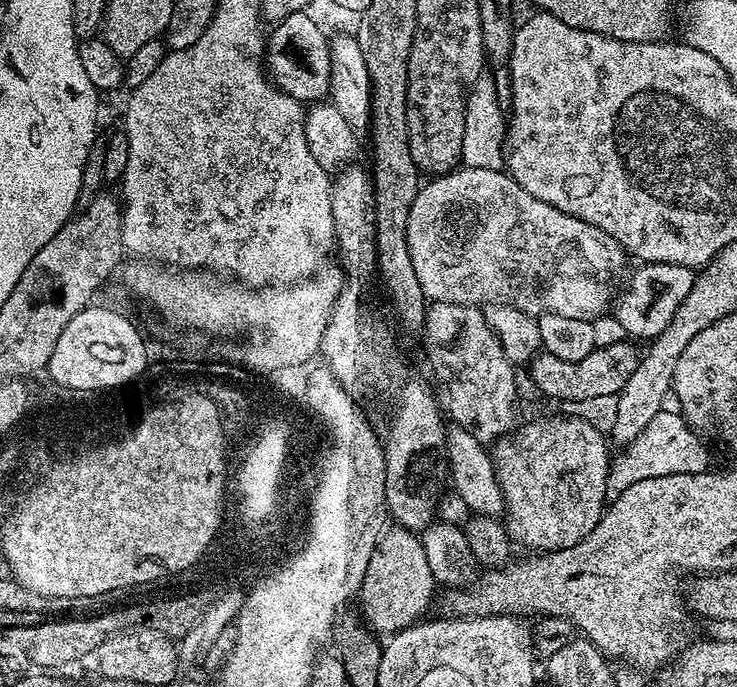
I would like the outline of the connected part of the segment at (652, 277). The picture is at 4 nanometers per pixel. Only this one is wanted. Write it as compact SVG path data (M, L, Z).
M645 263L633 274L628 289L619 293L614 304L614 320L623 326L629 337L645 336L645 341L655 340L670 326L676 311L690 294L693 279L693 269L686 266Z

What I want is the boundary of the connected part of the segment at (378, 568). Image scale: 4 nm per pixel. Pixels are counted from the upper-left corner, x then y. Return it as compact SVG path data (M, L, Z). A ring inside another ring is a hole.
M393 529L380 538L372 552L358 593L363 602L365 623L377 633L395 634L417 623L426 614L424 612L436 590L423 541L409 529Z

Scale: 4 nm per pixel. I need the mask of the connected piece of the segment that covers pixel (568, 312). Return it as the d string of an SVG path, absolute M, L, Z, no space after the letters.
M453 170L445 172L429 179L432 181L429 184L427 181L421 187L420 193L414 198L414 206L410 206L410 218L406 218L406 246L410 246L410 262L414 262L414 274L418 274L418 286L422 286L425 301L437 300L438 303L449 304L449 306L458 304L469 306L512 305L535 318L549 312L550 314L562 314L562 318L576 318L589 322L599 321L604 316L602 315L603 312L607 308L609 311L613 307L614 297L618 292L616 279L623 274L624 260L626 261L623 246L614 238L610 238L610 234L606 234L606 230L602 230L590 222L582 222L582 218L574 218L570 214L566 214L556 205L548 203L547 200L534 198L529 192L522 190L520 184L513 183L511 179L504 178L504 181L501 182L500 200L488 200L488 187L491 186L492 180L500 179L501 176L501 170Z

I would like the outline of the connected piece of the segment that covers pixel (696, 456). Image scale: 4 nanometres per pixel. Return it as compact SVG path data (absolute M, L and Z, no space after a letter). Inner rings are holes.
M661 409L650 420L649 426L642 430L638 440L627 445L621 452L622 460L611 463L608 473L608 495L613 501L620 497L622 490L629 489L636 482L646 481L647 478L666 477L667 474L702 473L709 469L710 458L699 436L677 411Z

